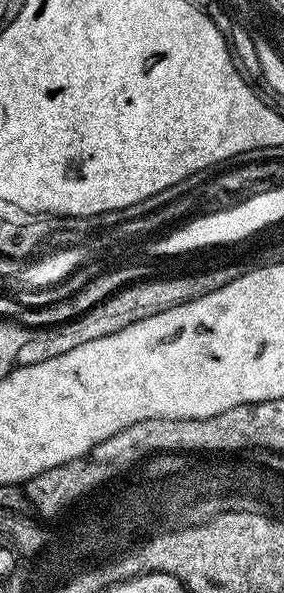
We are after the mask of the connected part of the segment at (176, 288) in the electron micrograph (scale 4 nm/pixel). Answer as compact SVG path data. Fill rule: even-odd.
M222 265L219 269L208 270L207 273L190 273L187 277L166 277L160 281L149 281L148 279L136 285L127 285L125 289L121 289L119 293L113 293L106 301L101 301L96 307L92 307L86 313L81 313L73 321L65 321L63 325L35 328L30 334L28 343L24 343L24 347L20 347L18 365L44 363L44 359L56 359L56 355L64 355L64 351L72 351L72 347L80 347L80 343L88 343L92 339L112 335L112 331L120 331L140 319L148 319L148 315L156 315L165 309L180 307L180 303L188 303L200 295L208 295L212 291L219 289L220 286L227 285L229 281L238 277L239 272L239 266Z

